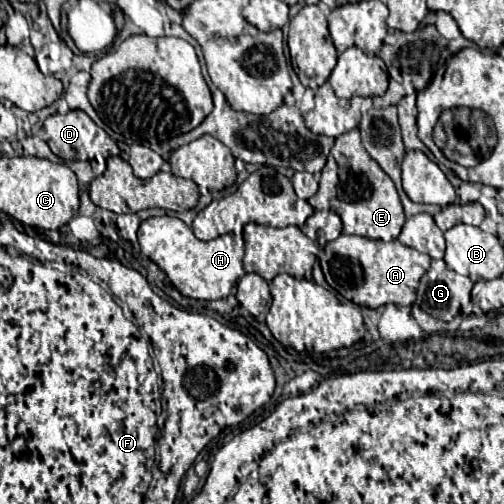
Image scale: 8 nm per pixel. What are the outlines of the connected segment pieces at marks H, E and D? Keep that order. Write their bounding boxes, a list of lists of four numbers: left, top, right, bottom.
[[139,216,245,300],[321,128,405,242],[42,110,120,160]]

